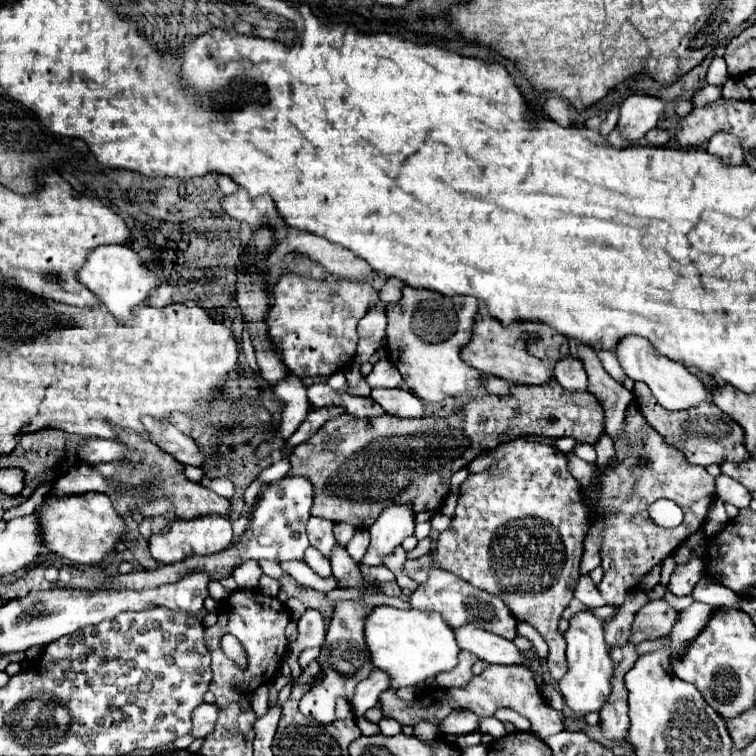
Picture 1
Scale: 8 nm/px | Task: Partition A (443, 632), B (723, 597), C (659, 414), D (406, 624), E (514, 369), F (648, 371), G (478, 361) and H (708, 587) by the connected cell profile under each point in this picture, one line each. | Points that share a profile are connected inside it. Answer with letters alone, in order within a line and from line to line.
A D
B H
C
E G
F

